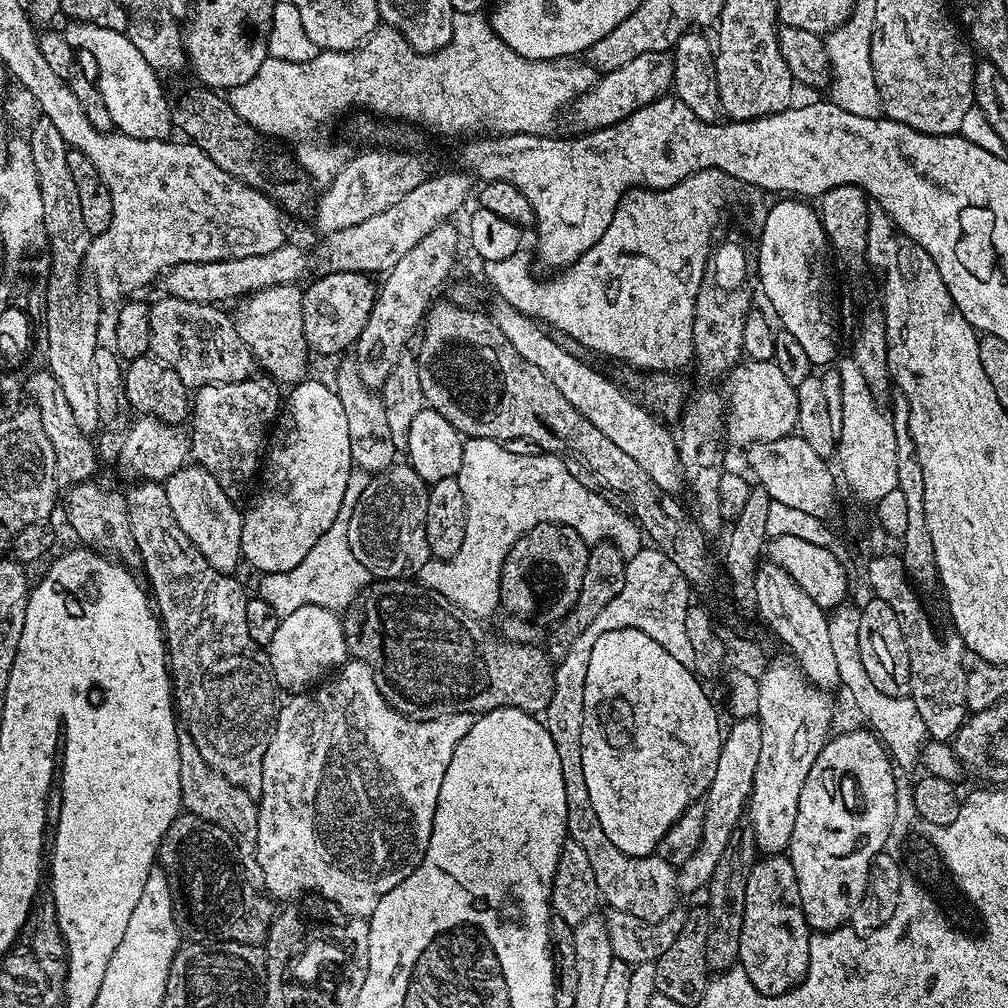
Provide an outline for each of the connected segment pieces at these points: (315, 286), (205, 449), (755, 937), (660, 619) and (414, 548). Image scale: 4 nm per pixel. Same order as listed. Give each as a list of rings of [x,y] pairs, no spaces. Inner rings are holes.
[[[328,272],[301,293],[303,332],[311,351],[330,356],[355,345],[376,300],[377,285],[362,272]]]
[[[253,378],[251,380],[243,380],[242,382],[222,382],[221,384],[210,384],[202,385],[202,387],[195,389],[194,396],[195,399],[191,401],[190,404],[190,416],[194,421],[196,419],[196,429],[192,428],[191,435],[191,455],[194,457],[195,463],[201,468],[205,468],[209,474],[216,479],[218,486],[222,486],[222,490],[230,497],[239,497],[239,492],[247,486],[252,480],[252,475],[257,475],[258,469],[262,464],[262,453],[266,448],[266,441],[270,436],[270,429],[273,427],[274,421],[277,419],[278,413],[282,408],[282,392],[278,387],[275,380],[271,378],[263,378],[264,380],[259,380],[259,378]]]
[[[765,855],[757,859],[750,870],[750,882],[746,882],[746,914],[742,914],[742,938],[738,942],[738,954],[739,967],[746,970],[746,978],[750,978],[754,990],[766,992],[769,996],[786,994],[806,978],[810,962],[810,929],[802,910],[802,898],[798,894],[798,878],[787,855]]]
[[[655,546],[641,547],[638,554],[627,557],[624,569],[626,582],[619,592],[618,598],[611,600],[574,638],[570,650],[566,650],[566,658],[558,661],[554,668],[554,694],[550,694],[548,709],[542,714],[543,723],[548,729],[550,738],[554,738],[554,750],[558,750],[558,763],[562,766],[562,782],[566,786],[566,818],[568,819],[568,836],[590,857],[590,867],[594,870],[594,878],[598,878],[598,890],[603,903],[608,908],[626,910],[626,914],[634,914],[634,918],[642,918],[646,922],[662,922],[666,914],[678,907],[678,889],[676,887],[677,869],[663,860],[659,854],[651,856],[631,856],[622,854],[606,838],[602,831],[602,822],[598,822],[598,814],[594,814],[594,806],[590,806],[590,790],[586,790],[586,774],[582,774],[582,698],[586,690],[586,666],[590,662],[590,650],[602,634],[610,630],[633,628],[642,630],[667,650],[670,658],[678,658],[678,662],[692,666],[695,662],[694,647],[686,634],[686,614],[684,609],[684,584],[687,578],[666,558],[666,554]]]
[[[407,462],[393,463],[385,472],[377,472],[371,477],[369,486],[363,491],[358,504],[350,514],[347,526],[348,545],[354,550],[354,558],[366,566],[369,577],[376,580],[403,580],[415,577],[426,566],[430,558],[426,538],[426,502],[429,485]]]

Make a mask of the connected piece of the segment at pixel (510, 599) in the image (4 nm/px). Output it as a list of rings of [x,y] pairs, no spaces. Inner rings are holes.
[[[561,524],[534,526],[534,530],[514,542],[502,562],[500,603],[503,611],[513,612],[520,620],[563,620],[580,597],[588,549],[589,545],[573,528]]]

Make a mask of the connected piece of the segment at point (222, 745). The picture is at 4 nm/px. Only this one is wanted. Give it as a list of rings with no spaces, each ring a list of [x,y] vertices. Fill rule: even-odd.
[[[139,481],[129,488],[127,496],[124,496],[128,521],[139,561],[144,562],[144,572],[148,575],[147,583],[154,597],[154,607],[162,621],[170,675],[174,681],[174,708],[182,721],[183,731],[193,739],[198,754],[209,767],[253,798],[259,797],[262,790],[262,758],[272,737],[272,727],[276,724],[278,689],[267,651],[256,644],[254,638],[250,638],[250,630],[246,626],[249,593],[244,593],[235,575],[214,570],[214,566],[202,558],[194,542],[182,534],[182,526],[178,526],[174,510],[170,510],[163,483]]]

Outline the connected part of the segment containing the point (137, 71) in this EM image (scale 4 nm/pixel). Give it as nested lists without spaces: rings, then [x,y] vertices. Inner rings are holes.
[[[72,22],[62,35],[72,49],[89,51],[98,64],[97,88],[110,110],[114,129],[139,140],[166,140],[174,132],[172,105],[160,86],[161,77],[142,58],[141,51],[123,31],[103,28],[97,22]]]

